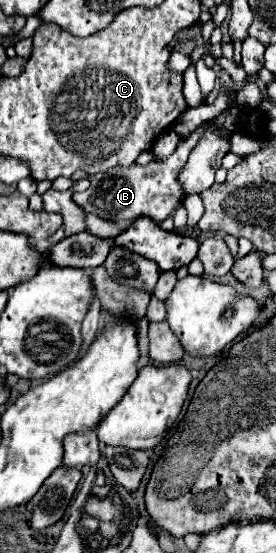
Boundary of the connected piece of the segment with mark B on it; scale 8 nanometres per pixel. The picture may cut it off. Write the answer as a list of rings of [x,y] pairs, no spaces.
[[[206,122],[198,130],[188,134],[186,138],[180,138],[180,144],[168,158],[152,160],[146,166],[138,166],[138,164],[132,164],[128,168],[118,166],[118,168],[110,168],[110,172],[98,172],[98,174],[90,176],[90,188],[84,192],[76,192],[74,202],[82,210],[92,212],[92,214],[100,216],[102,220],[110,220],[110,222],[124,224],[124,222],[132,222],[134,218],[140,218],[140,216],[148,216],[154,222],[162,222],[176,210],[176,206],[180,206],[180,202],[184,198],[182,184],[178,184],[178,176],[194,148],[194,144],[198,144],[198,140],[206,132],[218,132],[218,136],[226,136],[226,130],[222,126],[218,126],[214,122]]]

